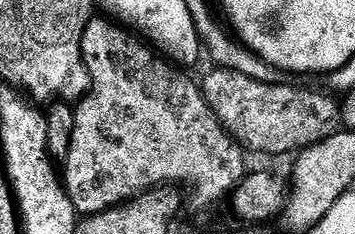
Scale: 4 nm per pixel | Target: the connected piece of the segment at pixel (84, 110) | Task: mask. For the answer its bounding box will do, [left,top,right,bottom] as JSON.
[62,16,246,215]

